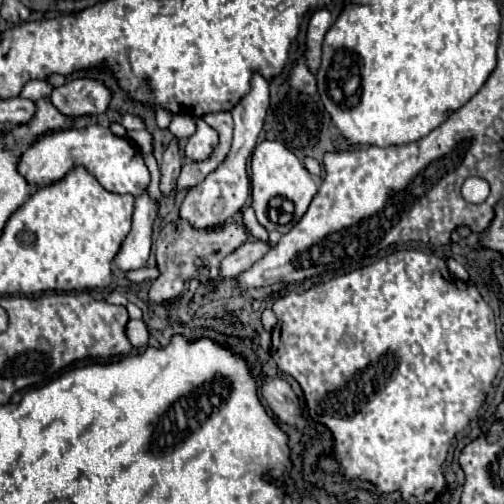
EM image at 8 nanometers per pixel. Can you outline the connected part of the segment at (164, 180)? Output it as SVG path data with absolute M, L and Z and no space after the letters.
M171 139L165 153L163 153L163 163L161 163L161 191L167 195L179 177L181 171L181 153L179 153L179 141Z

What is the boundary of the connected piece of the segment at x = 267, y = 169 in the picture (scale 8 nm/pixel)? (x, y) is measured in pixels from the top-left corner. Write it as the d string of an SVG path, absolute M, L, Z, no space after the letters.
M261 141L255 151L253 151L253 157L251 157L251 197L253 197L253 209L255 209L255 215L257 215L257 221L267 229L267 231L281 231L285 233L287 227L281 227L281 225L275 225L269 221L269 215L267 215L267 205L273 197L283 197L283 199L289 199L293 205L295 205L295 213L293 213L293 223L297 223L309 203L313 201L317 193L317 185L313 181L313 177L309 175L309 171L301 165L301 161L279 141Z

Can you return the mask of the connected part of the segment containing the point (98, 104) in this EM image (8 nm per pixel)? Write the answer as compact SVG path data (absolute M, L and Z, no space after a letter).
M75 79L63 87L55 87L51 93L51 103L57 111L73 119L105 113L109 99L109 89L93 79Z

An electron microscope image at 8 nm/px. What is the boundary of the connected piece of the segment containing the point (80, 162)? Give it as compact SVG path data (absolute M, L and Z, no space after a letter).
M87 125L79 129L67 129L67 131L55 131L49 135L39 137L35 143L31 143L17 159L17 171L25 177L25 181L31 187L47 187L63 179L73 167L85 167L107 191L111 193L131 193L141 195L151 177L149 171L137 153L137 149L131 145L129 139L113 135L103 125Z

